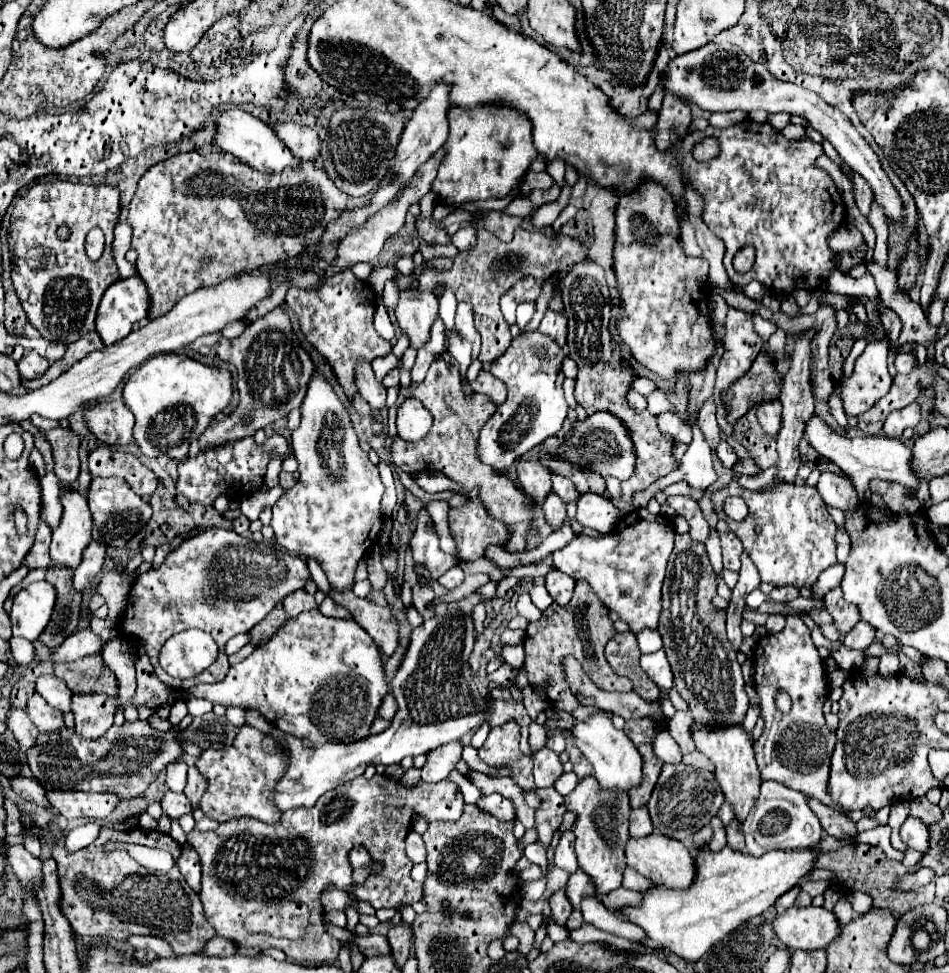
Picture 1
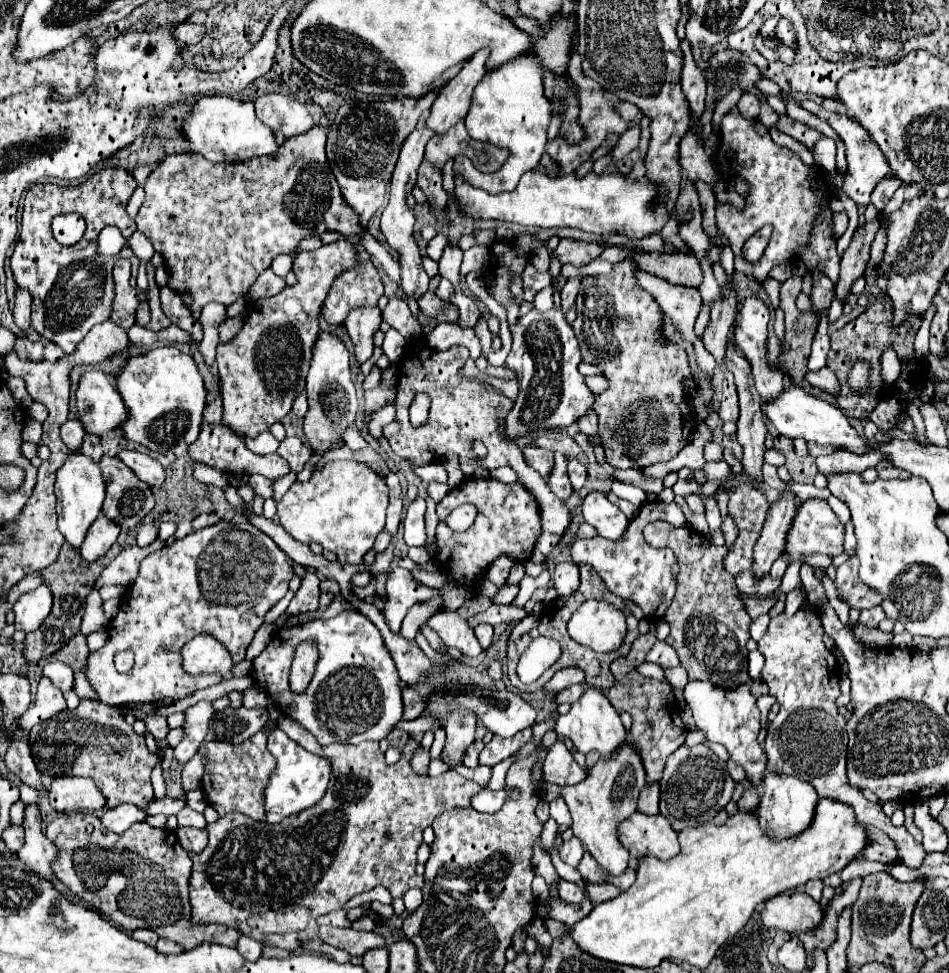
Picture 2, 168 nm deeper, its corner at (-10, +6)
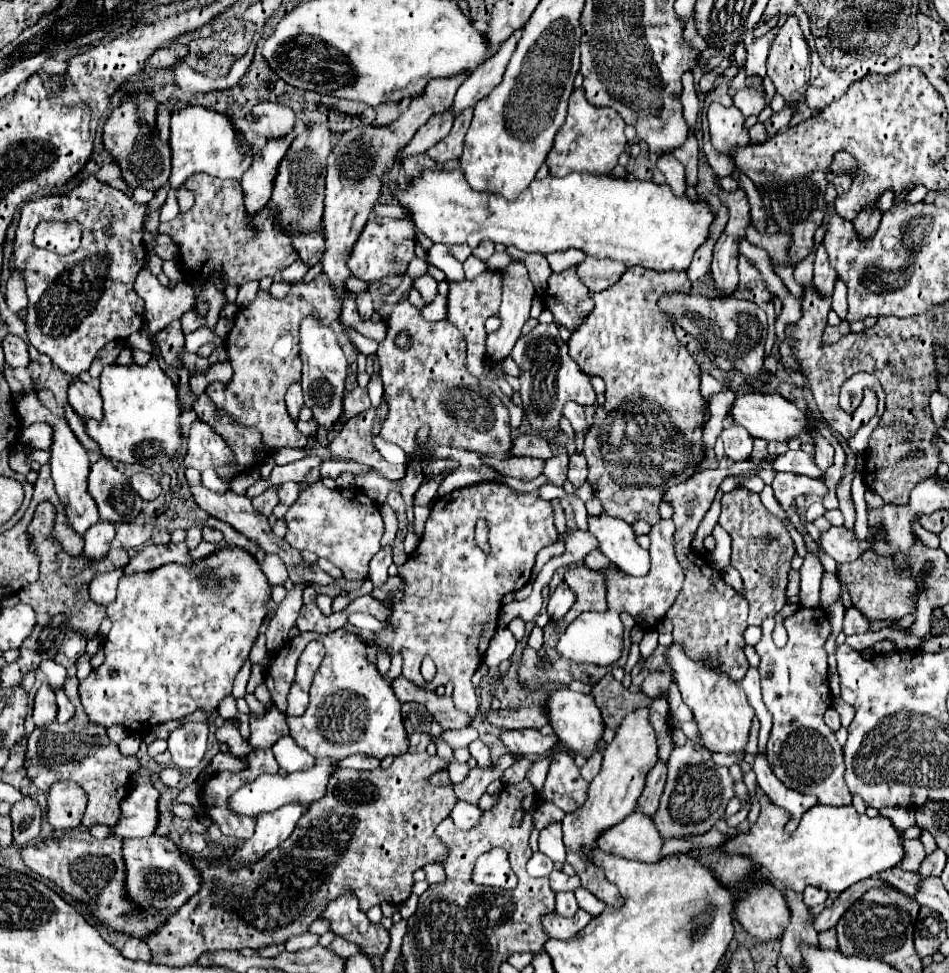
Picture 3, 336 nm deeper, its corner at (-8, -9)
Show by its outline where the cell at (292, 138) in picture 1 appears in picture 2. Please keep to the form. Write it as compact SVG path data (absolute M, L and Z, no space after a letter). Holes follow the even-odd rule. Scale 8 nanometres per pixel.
M264 94L254 100L256 116L272 130L286 138L308 132L316 122L296 98L288 94Z

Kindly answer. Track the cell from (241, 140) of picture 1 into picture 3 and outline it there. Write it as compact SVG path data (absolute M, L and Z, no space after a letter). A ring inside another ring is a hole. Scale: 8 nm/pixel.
M186 107L180 111L172 113L172 123L170 123L170 149L172 149L172 175L170 175L170 191L168 199L160 209L160 221L170 221L174 219L180 209L178 209L178 199L176 193L190 177L192 173L208 173L220 179L240 179L252 165L254 151L246 143L244 135L238 133L238 129L232 125L232 119L226 113L218 113L206 107Z

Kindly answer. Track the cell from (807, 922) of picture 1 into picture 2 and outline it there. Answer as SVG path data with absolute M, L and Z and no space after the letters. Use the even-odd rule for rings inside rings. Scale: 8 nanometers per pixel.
M788 890L764 902L760 922L764 928L778 928L786 932L806 932L822 922L824 906L814 902L808 894Z

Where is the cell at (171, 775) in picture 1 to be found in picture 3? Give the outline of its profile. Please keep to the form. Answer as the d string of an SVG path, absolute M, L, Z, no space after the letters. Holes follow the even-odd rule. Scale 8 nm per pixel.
M184 723L168 737L168 751L172 763L180 769L196 767L204 753L208 741L208 723Z

